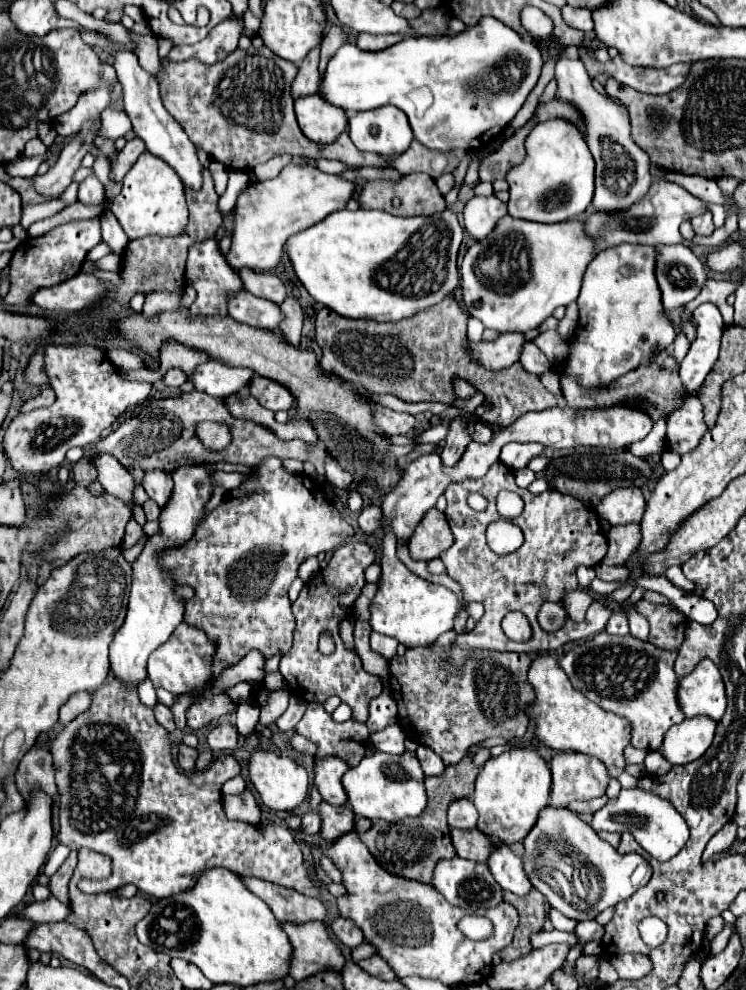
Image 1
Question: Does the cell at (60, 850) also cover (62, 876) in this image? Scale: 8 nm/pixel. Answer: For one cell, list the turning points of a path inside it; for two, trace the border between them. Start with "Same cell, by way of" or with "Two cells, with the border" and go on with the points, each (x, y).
Two cells, with the border (49, 876), (56, 873), (56, 871), (60, 869), (62, 863), (64, 863), (64, 861), (66, 860), (66, 857), (70, 855), (71, 850)

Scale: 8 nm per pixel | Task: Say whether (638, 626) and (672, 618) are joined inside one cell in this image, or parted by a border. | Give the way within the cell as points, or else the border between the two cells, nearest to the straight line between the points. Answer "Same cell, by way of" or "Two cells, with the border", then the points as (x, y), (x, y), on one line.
Two cells, with the border (635, 603), (635, 610), (637, 610), (637, 612), (640, 615), (643, 615), (647, 619), (647, 624), (649, 624), (648, 640)

